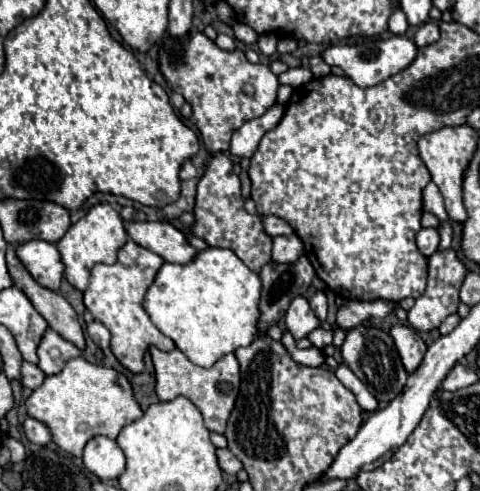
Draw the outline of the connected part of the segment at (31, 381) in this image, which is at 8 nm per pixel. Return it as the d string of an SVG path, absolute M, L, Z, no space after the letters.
M23 362L21 364L21 384L27 388L37 388L41 386L45 380L45 374L39 370L39 366L31 364L31 362Z

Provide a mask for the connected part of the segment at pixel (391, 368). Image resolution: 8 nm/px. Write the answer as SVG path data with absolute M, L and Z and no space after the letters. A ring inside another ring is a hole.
M357 326L357 328L349 330L345 336L345 342L341 346L341 356L343 356L343 362L367 386L367 390L371 390L371 394L375 394L375 398L381 404L389 404L403 390L403 386L407 382L407 372L401 364L393 338L387 332L383 332L381 328Z

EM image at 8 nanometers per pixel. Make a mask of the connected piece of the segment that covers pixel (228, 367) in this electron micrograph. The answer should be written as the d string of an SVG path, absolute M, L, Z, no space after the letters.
M151 346L149 352L153 358L153 366L155 366L155 380L157 380L155 392L157 392L159 400L173 400L179 394L187 396L201 410L205 428L211 432L223 434L227 418L233 410L233 404L235 404L235 398L239 392L239 362L237 362L235 354L225 354L211 368L201 368L201 366L195 366L193 362L189 362L187 356L177 348L171 352L161 352L159 348Z

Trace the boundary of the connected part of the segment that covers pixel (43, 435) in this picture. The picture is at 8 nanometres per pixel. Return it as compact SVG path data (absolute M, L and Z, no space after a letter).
M27 418L27 420L23 422L23 432L25 432L27 440L33 442L33 444L45 446L45 444L51 442L51 434L49 434L47 426L41 424L41 422L35 420L35 418Z

